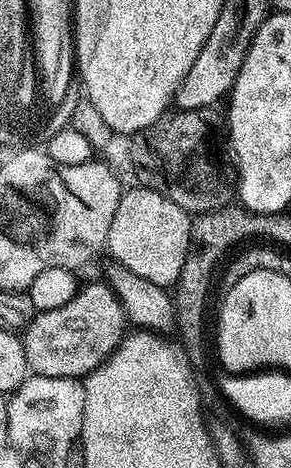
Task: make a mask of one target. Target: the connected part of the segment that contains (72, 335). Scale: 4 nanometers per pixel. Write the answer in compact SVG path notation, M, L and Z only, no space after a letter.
M86 283L69 304L38 311L28 323L22 335L23 347L27 350L28 367L38 377L86 379L122 345L129 330L129 317L119 295L106 284Z

